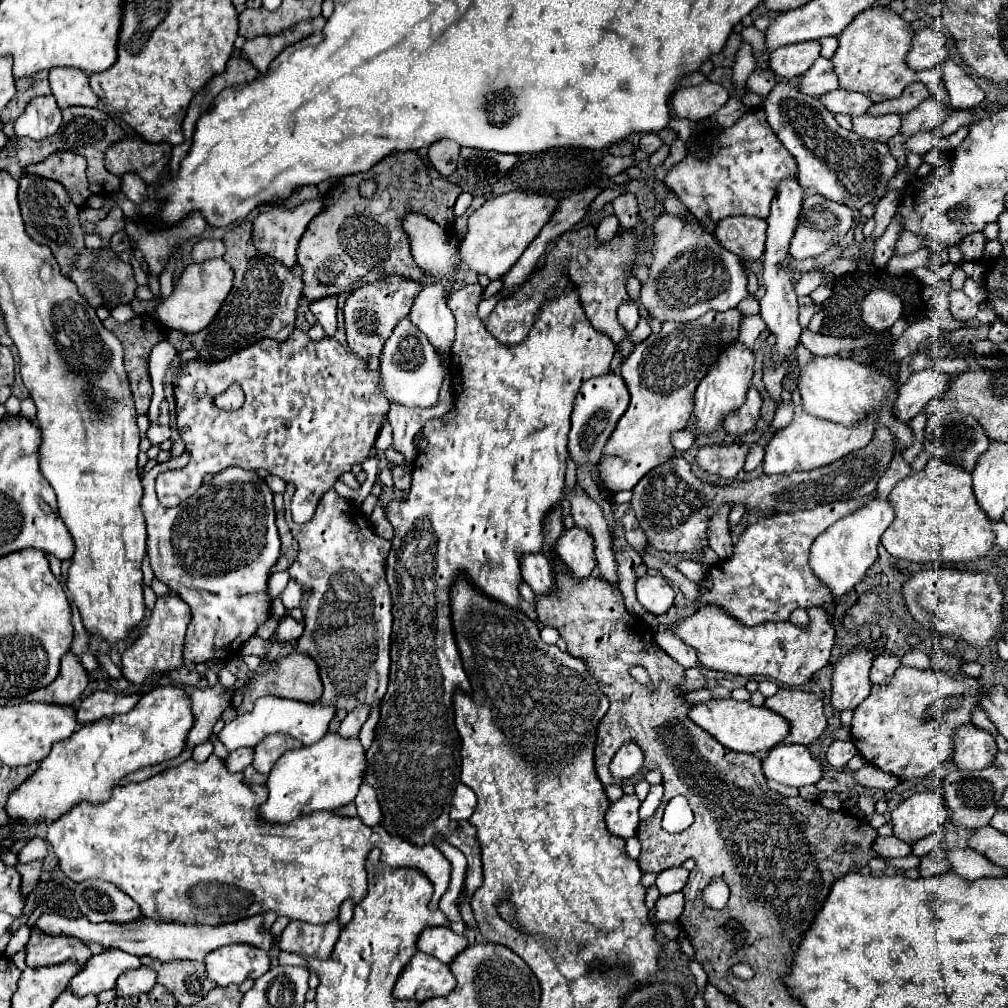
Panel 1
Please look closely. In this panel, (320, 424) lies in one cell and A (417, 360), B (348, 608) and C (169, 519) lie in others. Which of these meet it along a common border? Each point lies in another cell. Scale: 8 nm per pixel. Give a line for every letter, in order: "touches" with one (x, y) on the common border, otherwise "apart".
A: touches (381, 387)
B: touches (291, 501)
C: touches (158, 498)

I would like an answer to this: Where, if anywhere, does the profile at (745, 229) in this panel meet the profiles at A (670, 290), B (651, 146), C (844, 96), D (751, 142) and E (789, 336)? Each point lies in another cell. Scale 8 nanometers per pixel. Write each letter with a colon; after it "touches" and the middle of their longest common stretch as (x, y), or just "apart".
A: touches (727, 249)
B: apart
C: apart
D: touches (741, 215)
E: touches (765, 237)

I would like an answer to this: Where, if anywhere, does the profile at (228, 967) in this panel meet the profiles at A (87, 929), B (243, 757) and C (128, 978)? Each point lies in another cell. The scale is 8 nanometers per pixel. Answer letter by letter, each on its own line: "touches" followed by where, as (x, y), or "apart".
A: touches (235, 943)
B: apart
C: apart

